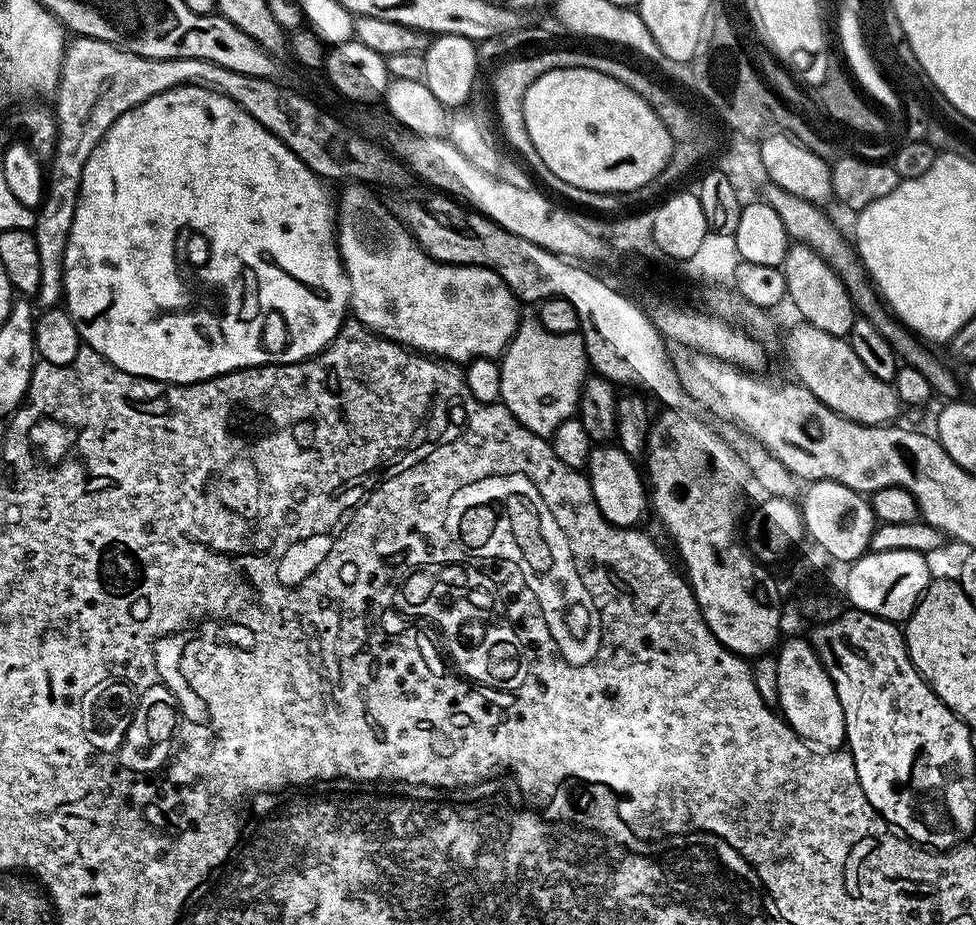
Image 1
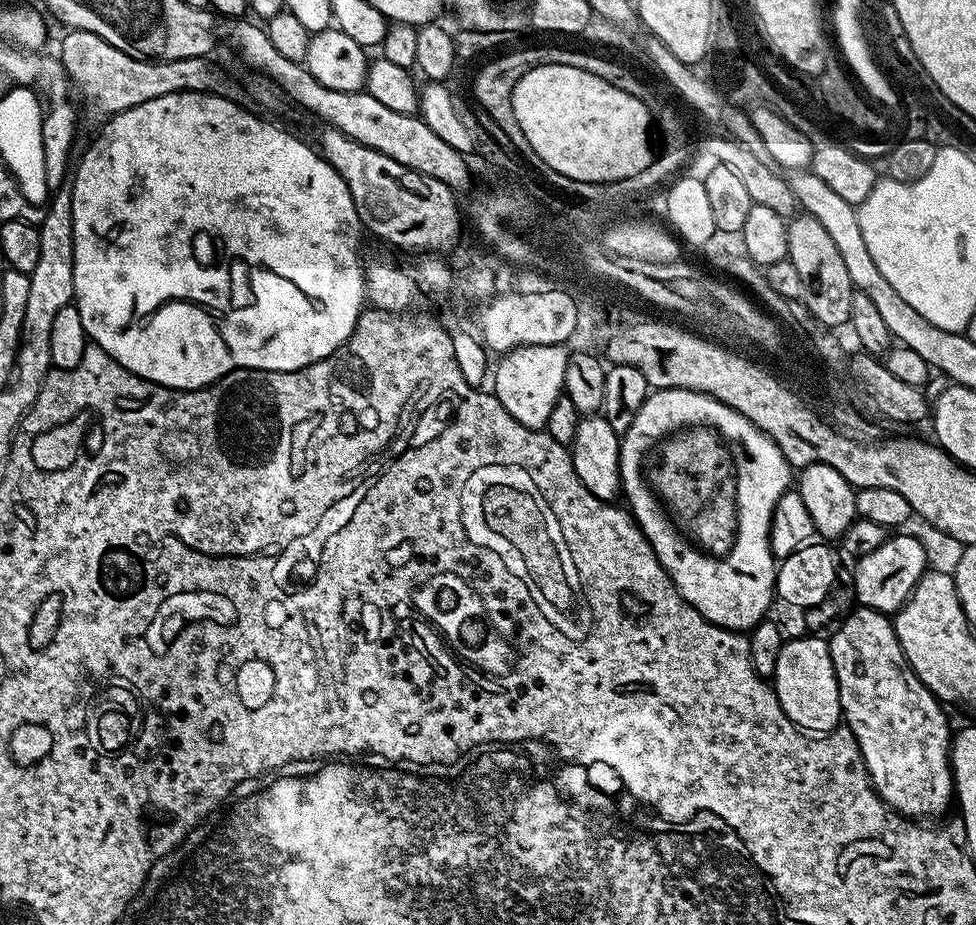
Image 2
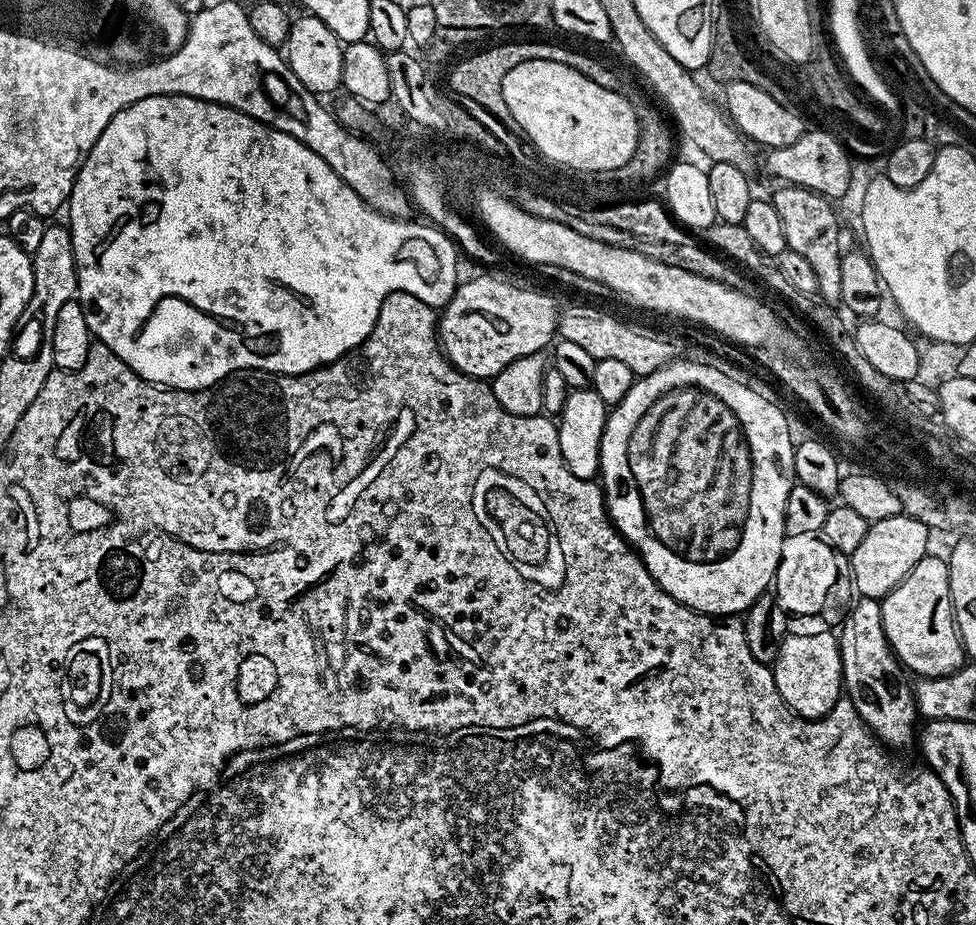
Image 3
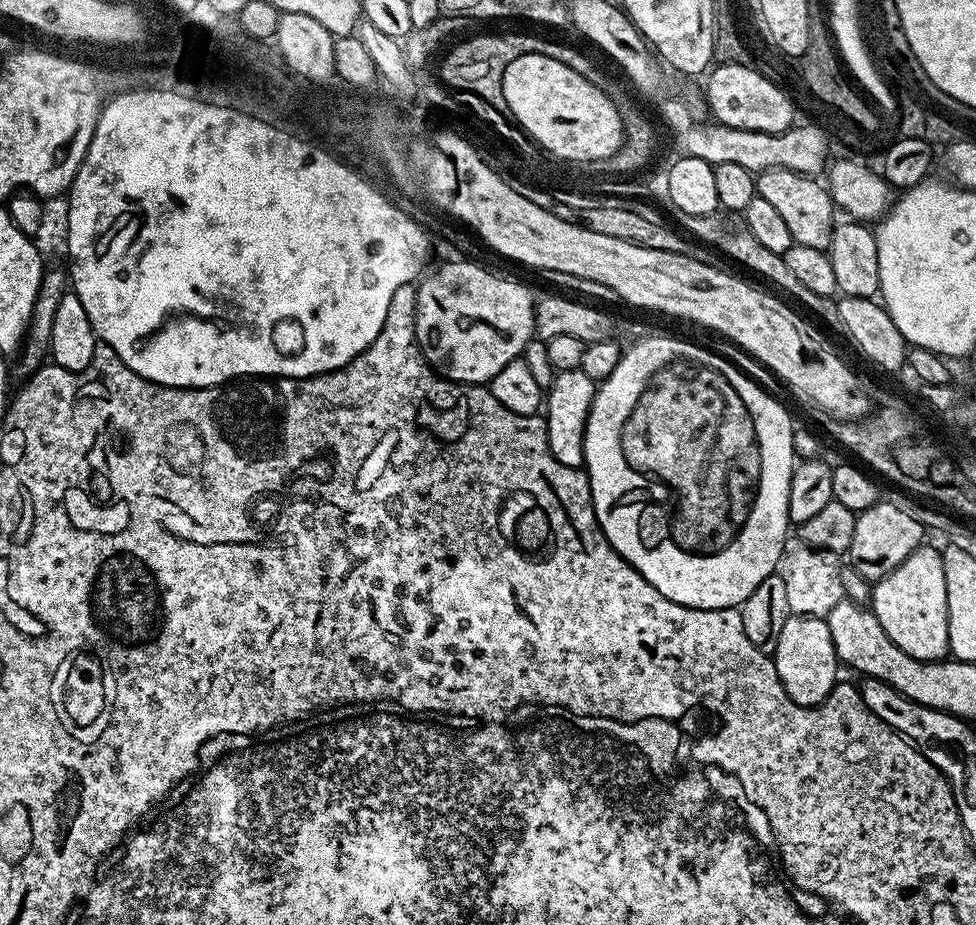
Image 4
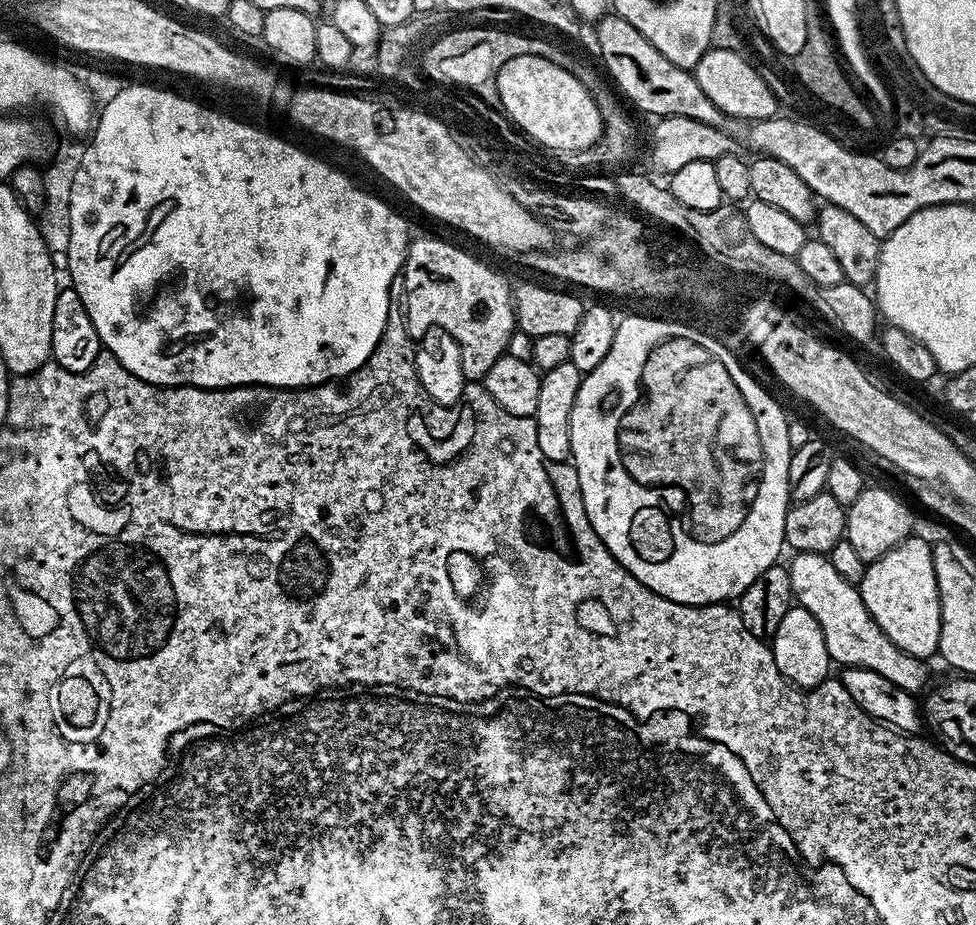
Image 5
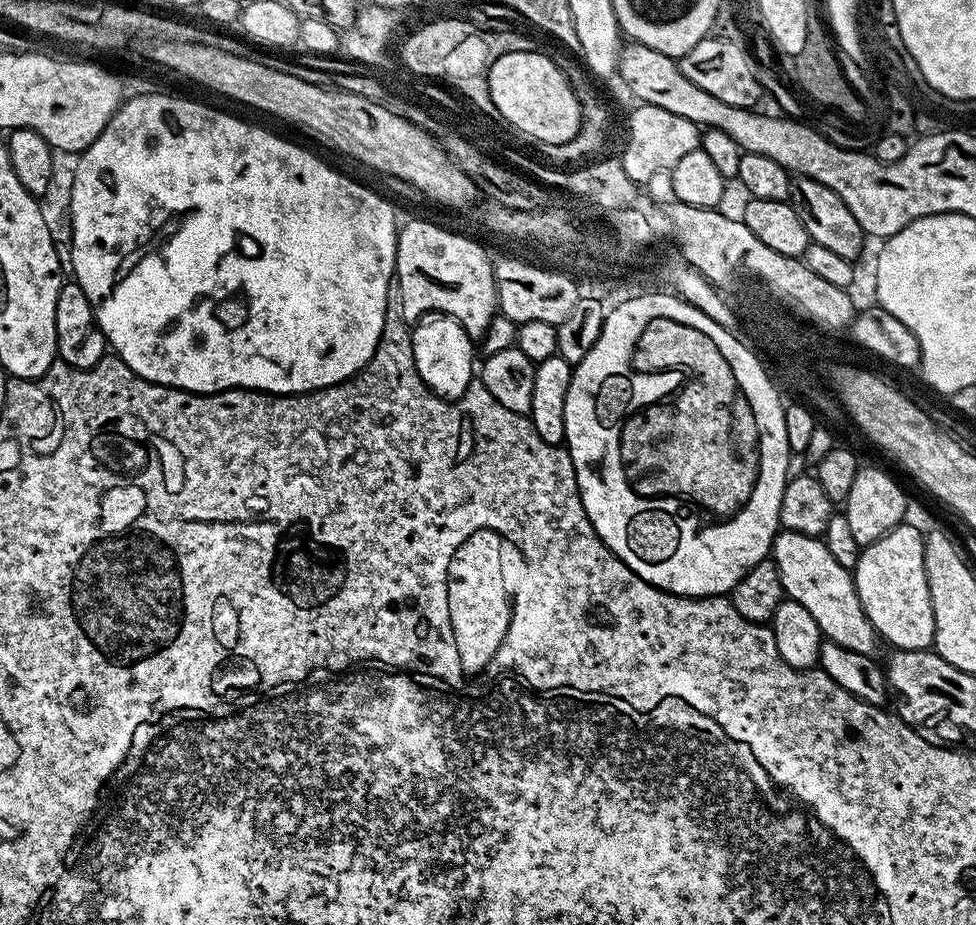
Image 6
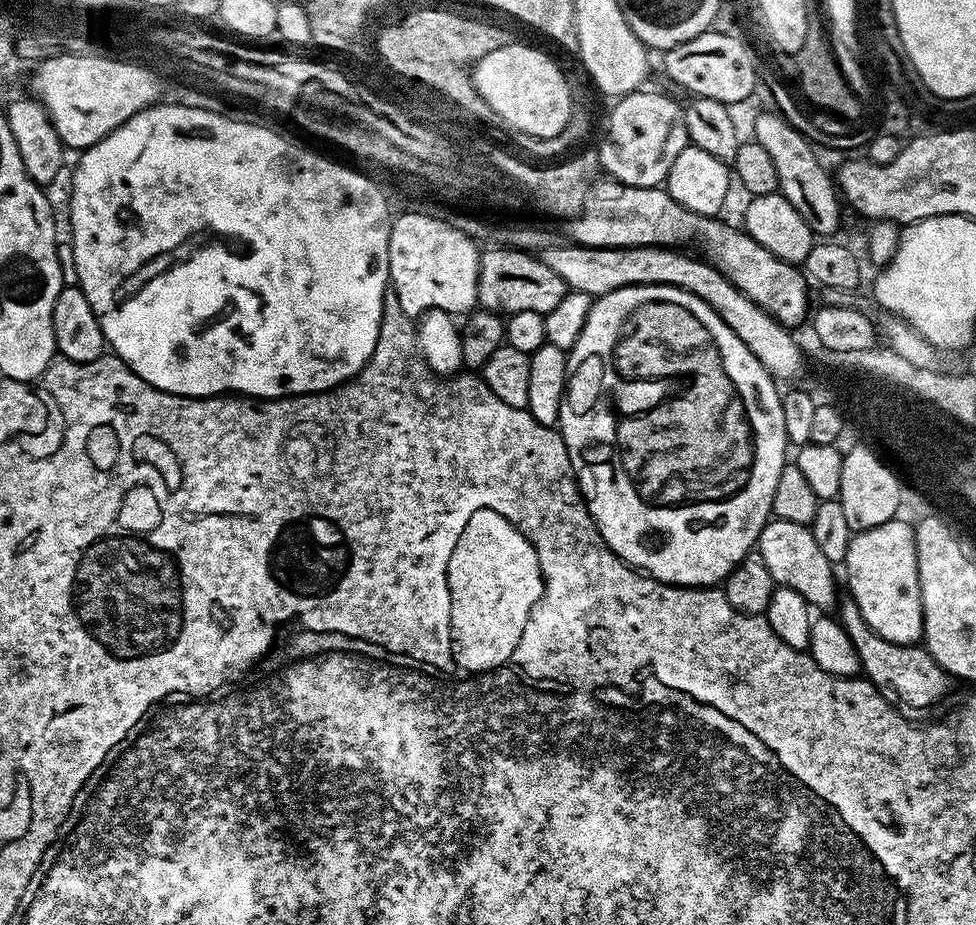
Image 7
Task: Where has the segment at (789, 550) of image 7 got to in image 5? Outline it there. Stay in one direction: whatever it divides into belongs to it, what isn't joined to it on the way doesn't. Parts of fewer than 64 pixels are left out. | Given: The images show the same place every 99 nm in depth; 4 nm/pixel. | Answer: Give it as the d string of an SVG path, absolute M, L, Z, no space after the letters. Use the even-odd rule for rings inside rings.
M796 552L788 568L792 595L799 607L810 610L822 626L826 638L829 657L840 666L865 668L890 678L894 686L913 694L925 691L924 683L928 680L928 668L923 659L906 654L872 620L872 615L860 597L859 587L847 580L838 570L834 570L831 559L818 552Z

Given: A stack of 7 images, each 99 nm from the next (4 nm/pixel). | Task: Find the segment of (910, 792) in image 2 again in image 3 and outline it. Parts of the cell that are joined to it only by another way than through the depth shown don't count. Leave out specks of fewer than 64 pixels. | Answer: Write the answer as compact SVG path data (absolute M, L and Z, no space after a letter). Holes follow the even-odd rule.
M860 598L857 601L844 620L844 629L838 632L840 661L844 671L842 688L881 744L889 749L904 748L911 740L913 743L918 732L914 688L910 680L908 684L909 677L888 644L882 626L880 600Z

